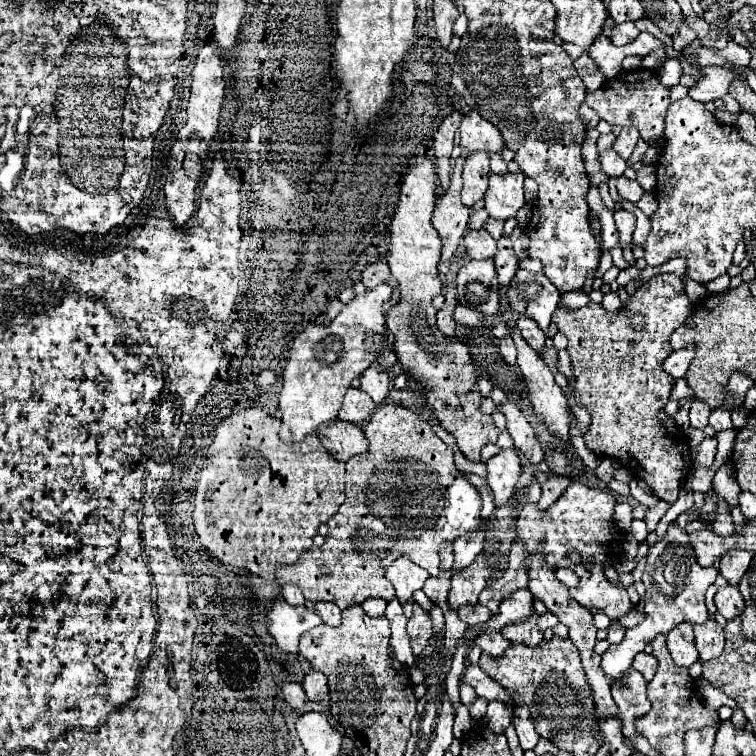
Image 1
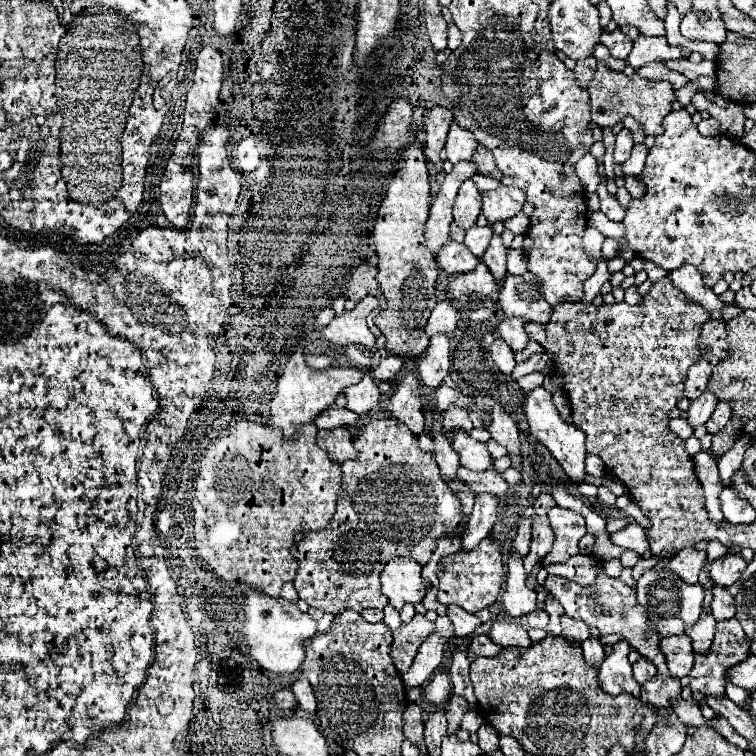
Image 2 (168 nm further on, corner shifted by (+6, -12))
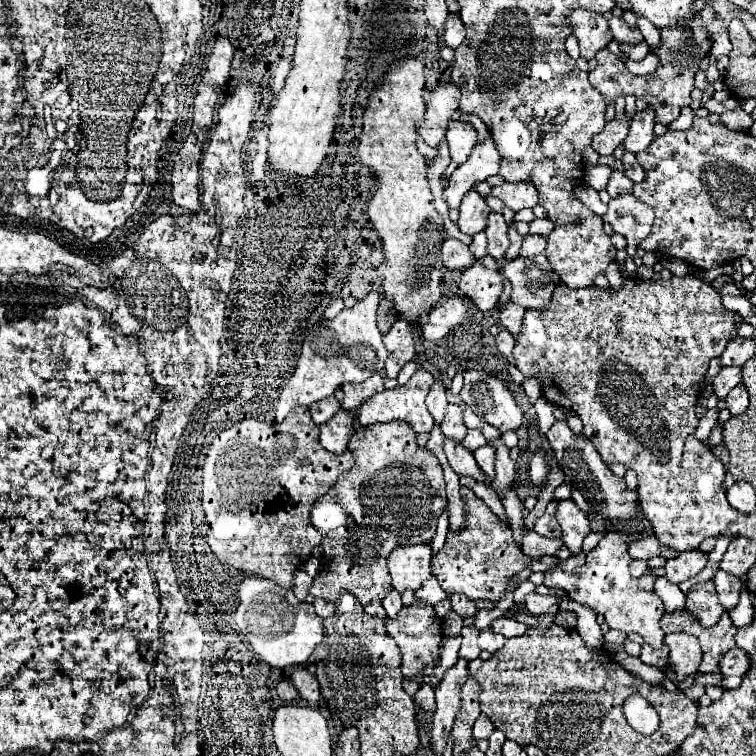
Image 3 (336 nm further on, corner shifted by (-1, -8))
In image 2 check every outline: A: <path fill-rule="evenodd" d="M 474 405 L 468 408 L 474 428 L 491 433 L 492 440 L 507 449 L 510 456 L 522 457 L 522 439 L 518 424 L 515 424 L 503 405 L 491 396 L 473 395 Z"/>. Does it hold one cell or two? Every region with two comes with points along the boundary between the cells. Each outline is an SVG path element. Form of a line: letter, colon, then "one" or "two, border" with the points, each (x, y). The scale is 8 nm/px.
A: one

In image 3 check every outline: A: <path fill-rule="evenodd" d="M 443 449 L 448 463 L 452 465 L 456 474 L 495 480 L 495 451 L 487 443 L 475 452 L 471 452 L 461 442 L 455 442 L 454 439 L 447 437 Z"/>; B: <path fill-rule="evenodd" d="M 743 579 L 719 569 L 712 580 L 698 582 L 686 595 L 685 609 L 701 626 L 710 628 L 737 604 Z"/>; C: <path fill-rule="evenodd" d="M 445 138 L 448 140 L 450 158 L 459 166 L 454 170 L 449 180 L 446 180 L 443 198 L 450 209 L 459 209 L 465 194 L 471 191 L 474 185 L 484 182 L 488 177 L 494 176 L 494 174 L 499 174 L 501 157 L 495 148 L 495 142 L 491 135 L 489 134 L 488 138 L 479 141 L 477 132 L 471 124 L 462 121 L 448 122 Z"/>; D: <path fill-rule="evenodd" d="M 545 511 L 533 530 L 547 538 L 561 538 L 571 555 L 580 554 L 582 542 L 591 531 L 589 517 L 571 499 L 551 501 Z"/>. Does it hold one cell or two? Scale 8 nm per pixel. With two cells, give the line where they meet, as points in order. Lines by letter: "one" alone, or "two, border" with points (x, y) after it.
A: two, border (473, 452), (474, 459), (484, 477)
B: two, border (713, 579), (718, 601), (726, 611)
C: two, border (478, 140), (471, 148), (465, 160), (459, 165)
D: two, border (557, 502), (554, 517), (559, 526), (561, 537)

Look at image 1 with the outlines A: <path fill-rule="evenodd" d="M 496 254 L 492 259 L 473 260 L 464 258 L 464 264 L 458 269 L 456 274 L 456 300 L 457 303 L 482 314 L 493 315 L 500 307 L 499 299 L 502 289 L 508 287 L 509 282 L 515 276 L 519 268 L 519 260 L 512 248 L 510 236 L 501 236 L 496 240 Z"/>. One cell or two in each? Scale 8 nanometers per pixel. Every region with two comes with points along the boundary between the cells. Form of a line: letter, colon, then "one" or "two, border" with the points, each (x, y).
A: two, border (492, 259), (496, 274), (501, 289)

